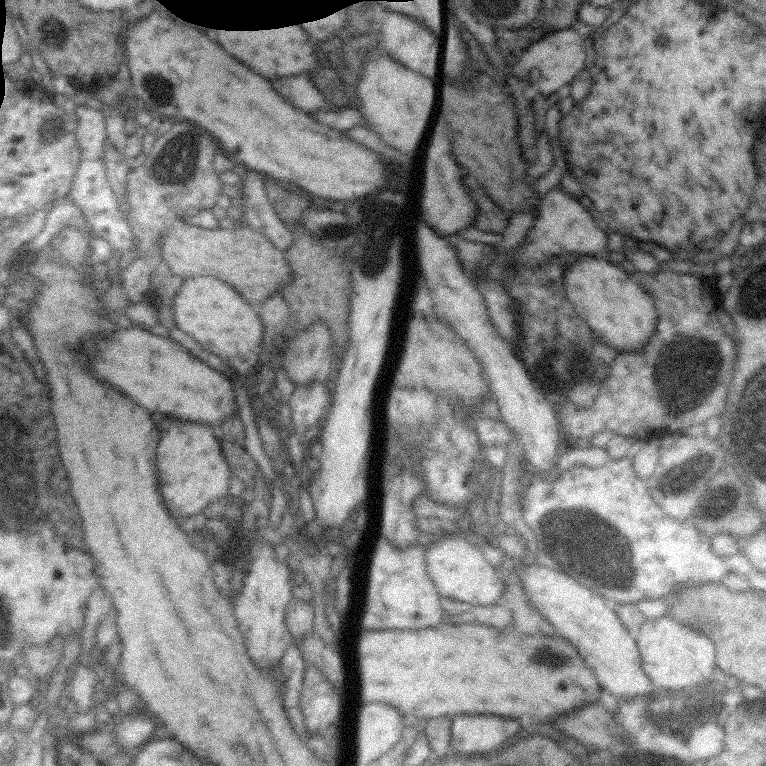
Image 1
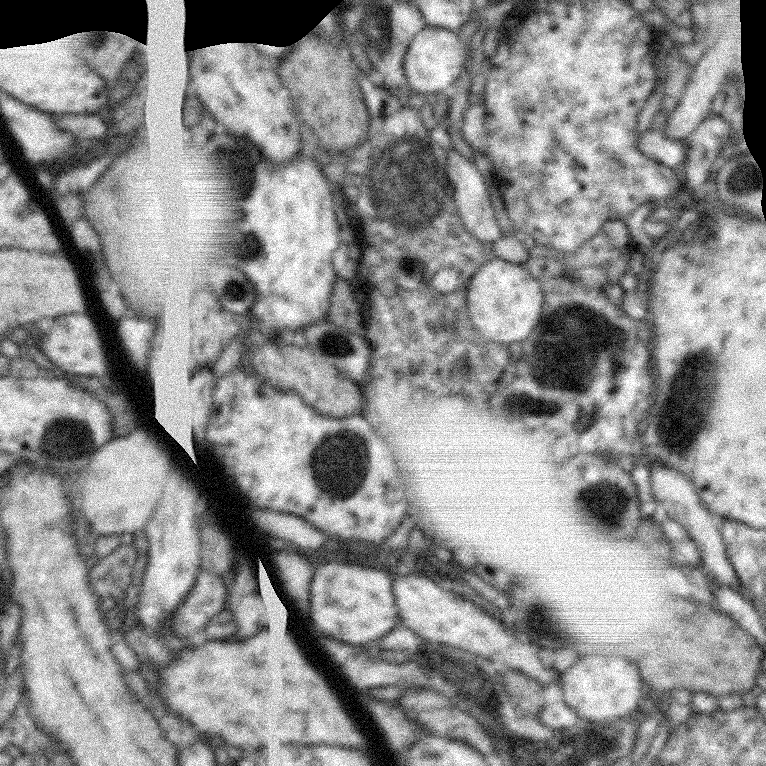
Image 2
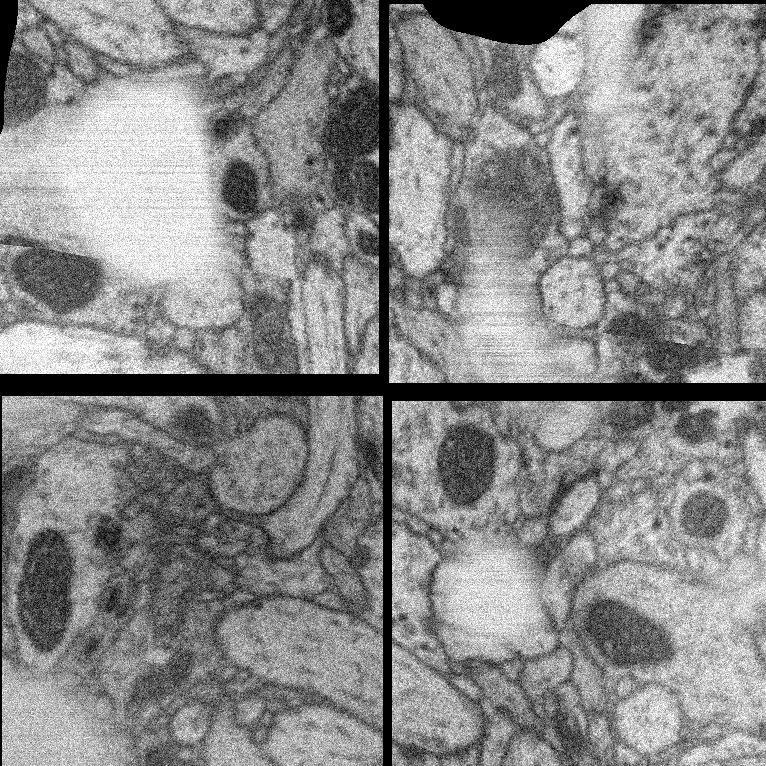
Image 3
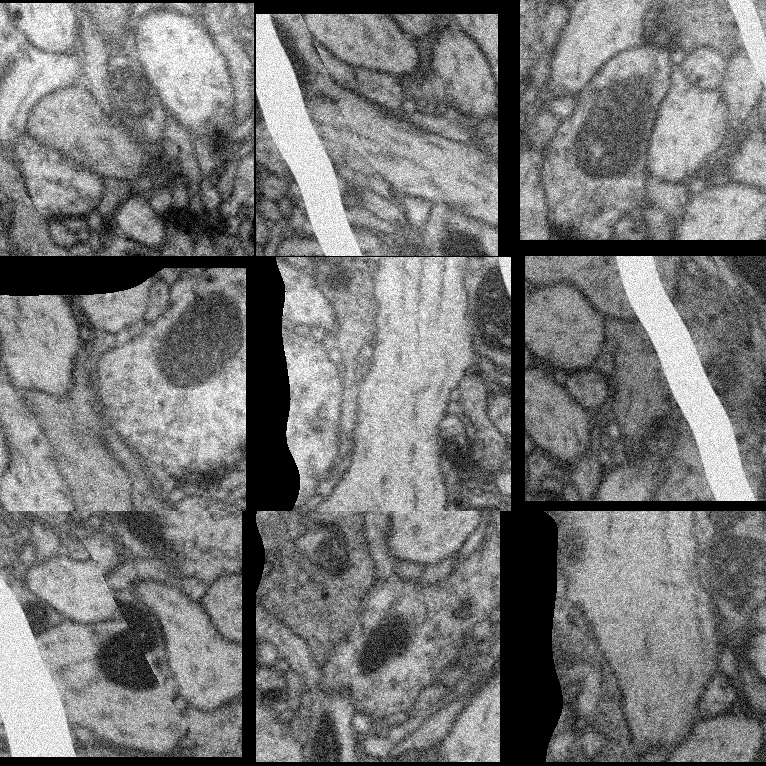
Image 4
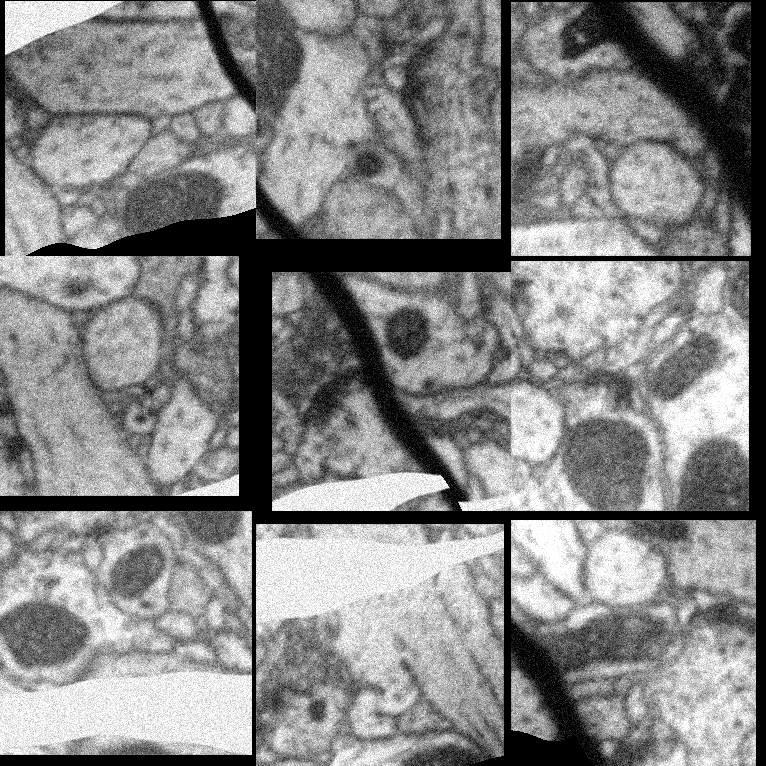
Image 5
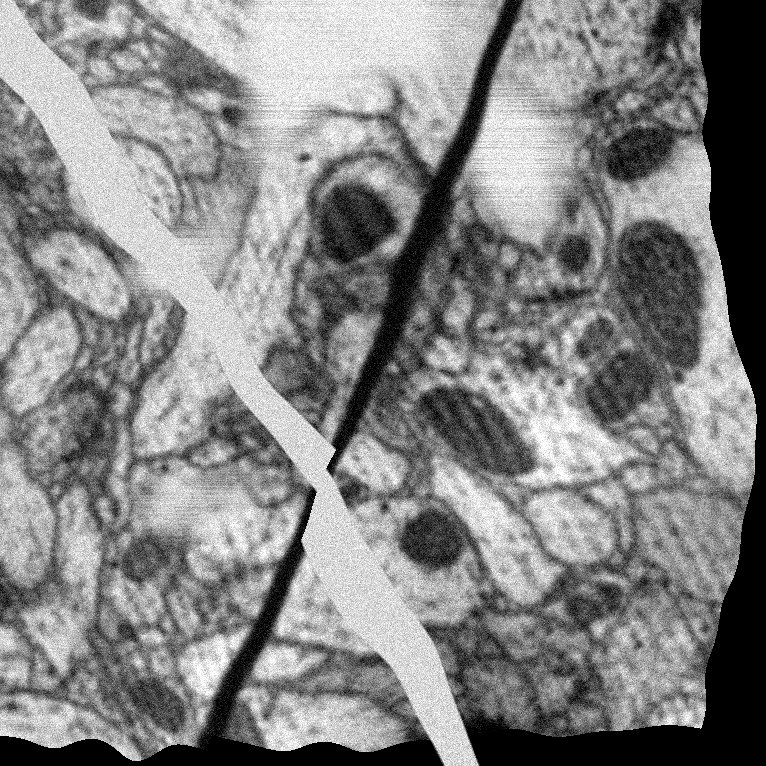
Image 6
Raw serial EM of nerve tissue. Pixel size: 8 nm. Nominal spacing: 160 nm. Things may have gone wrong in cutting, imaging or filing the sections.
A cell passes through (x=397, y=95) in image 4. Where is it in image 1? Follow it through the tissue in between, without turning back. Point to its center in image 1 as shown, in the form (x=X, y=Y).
(x=299, y=91)

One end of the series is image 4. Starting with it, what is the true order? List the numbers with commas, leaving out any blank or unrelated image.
4, 6, 1, 5, 2, 3

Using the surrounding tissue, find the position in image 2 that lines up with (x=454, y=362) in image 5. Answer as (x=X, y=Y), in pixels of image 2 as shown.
(x=394, y=498)

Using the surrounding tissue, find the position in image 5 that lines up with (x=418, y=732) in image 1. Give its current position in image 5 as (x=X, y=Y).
(x=185, y=124)

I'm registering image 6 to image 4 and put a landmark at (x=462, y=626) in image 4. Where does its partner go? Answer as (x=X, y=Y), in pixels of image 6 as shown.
(x=22, y=498)

